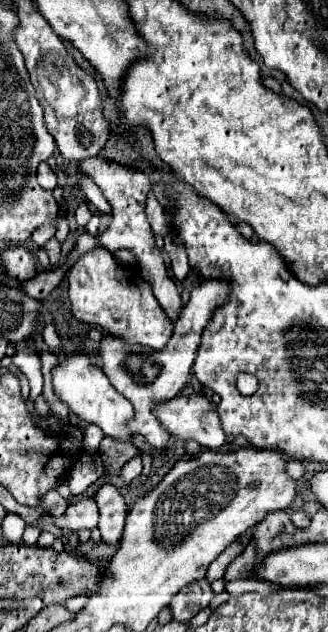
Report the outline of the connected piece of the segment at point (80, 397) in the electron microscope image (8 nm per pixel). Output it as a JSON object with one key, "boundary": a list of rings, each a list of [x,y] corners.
{"boundary":[[[75,351],[69,355],[57,355],[57,365],[51,369],[53,389],[59,401],[69,405],[69,409],[85,423],[95,423],[103,429],[105,435],[111,435],[121,441],[129,441],[131,433],[125,429],[125,423],[133,417],[131,403],[109,383],[107,375],[93,363],[91,355]]]}

